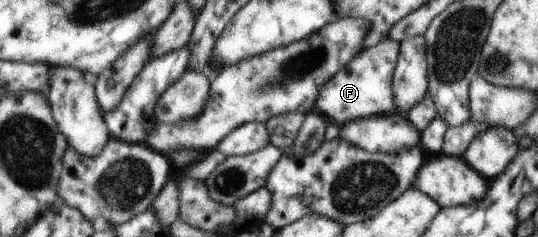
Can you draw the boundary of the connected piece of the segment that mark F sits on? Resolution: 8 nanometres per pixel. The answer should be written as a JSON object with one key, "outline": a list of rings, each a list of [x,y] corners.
{"outline":[[[386,38],[376,46],[364,48],[319,91],[314,108],[328,123],[337,126],[356,119],[397,112],[392,83],[398,58],[399,43],[392,39]]]}

